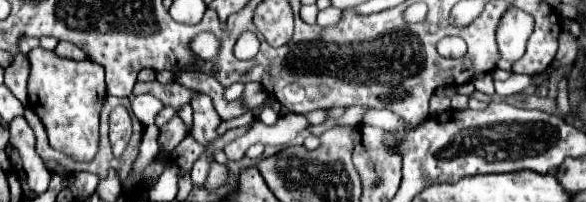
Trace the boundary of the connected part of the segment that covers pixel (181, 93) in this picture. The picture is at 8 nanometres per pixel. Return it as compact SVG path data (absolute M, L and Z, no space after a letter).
M152 80L152 82L136 82L134 94L144 94L144 92L158 96L164 104L170 104L174 108L180 108L184 102L190 102L190 98L194 94L186 86L180 86L178 82L168 82L168 84L160 84L158 80Z

